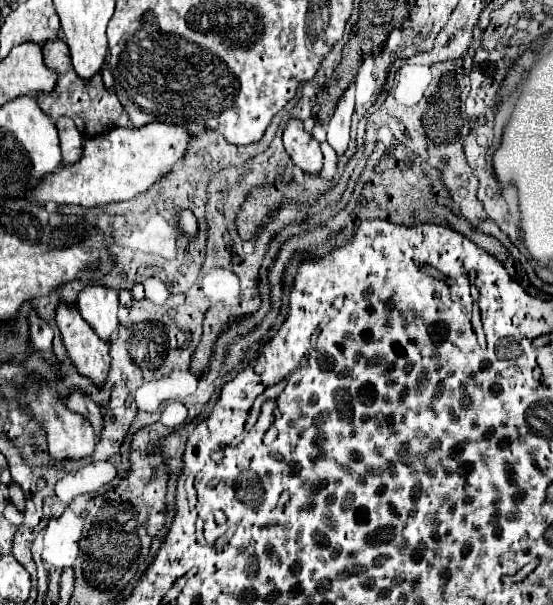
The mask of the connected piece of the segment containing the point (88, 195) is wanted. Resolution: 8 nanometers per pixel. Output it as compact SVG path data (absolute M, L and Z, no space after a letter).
M153 122L141 128L113 128L101 136L85 138L81 158L71 166L61 166L53 176L45 176L37 188L31 192L31 200L39 206L43 204L75 204L81 208L105 206L111 202L125 202L133 196L145 192L151 184L155 184L161 176L169 172L169 168L185 156L191 134L185 126Z

